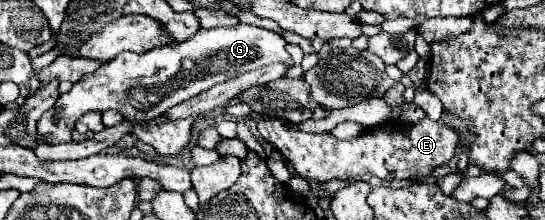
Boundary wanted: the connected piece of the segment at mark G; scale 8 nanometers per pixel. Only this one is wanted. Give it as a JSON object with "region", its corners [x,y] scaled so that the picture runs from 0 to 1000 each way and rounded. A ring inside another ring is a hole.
{"region":[[[439,105],[431,123],[369,132],[336,195],[284,214],[262,250],[233,232],[215,250],[204,286],[185,295],[178,323],[156,341],[130,395],[130,414],[116,423],[101,477],[79,514],[79,541],[68,559],[68,595],[86,632],[90,659],[105,659],[130,632],[138,550],[160,505],[189,514],[207,495],[218,505],[233,550],[284,541],[288,523],[306,514],[314,486],[442,332],[497,286],[538,305],[538,268],[523,214],[527,186],[512,150]]]}

